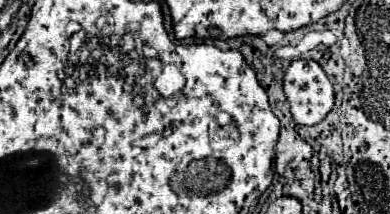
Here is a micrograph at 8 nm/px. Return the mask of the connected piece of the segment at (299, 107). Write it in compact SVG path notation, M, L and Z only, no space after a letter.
M295 59L285 77L283 89L291 105L291 115L299 125L321 123L335 105L333 85L319 63Z

